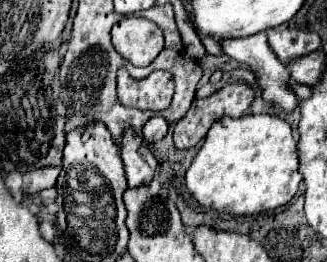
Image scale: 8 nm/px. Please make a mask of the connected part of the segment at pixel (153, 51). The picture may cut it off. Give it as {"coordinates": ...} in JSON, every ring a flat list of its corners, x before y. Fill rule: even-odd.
{"coordinates":[[135,16,121,18,111,30,111,40,115,50,121,52,133,66,147,66,163,48,163,34,159,26]]}

